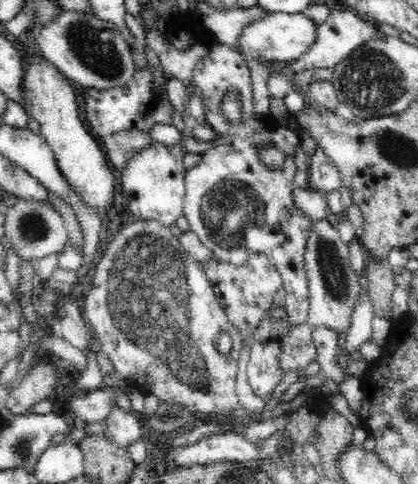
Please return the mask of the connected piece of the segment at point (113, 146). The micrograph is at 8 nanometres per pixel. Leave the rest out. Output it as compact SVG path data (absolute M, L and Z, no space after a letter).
M136 130L112 133L103 140L104 145L102 147L104 147L106 159L112 167L121 172L138 151L150 147L153 141L150 134Z

